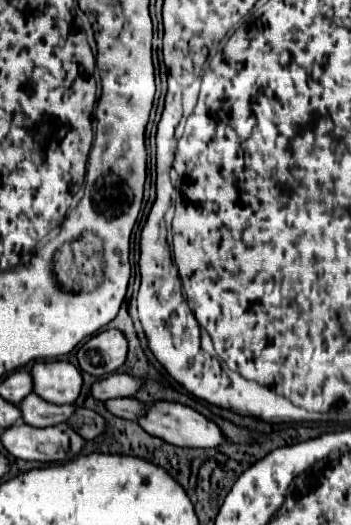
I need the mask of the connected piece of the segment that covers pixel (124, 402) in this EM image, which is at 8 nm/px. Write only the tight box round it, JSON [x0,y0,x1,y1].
[105,398,143,420]

